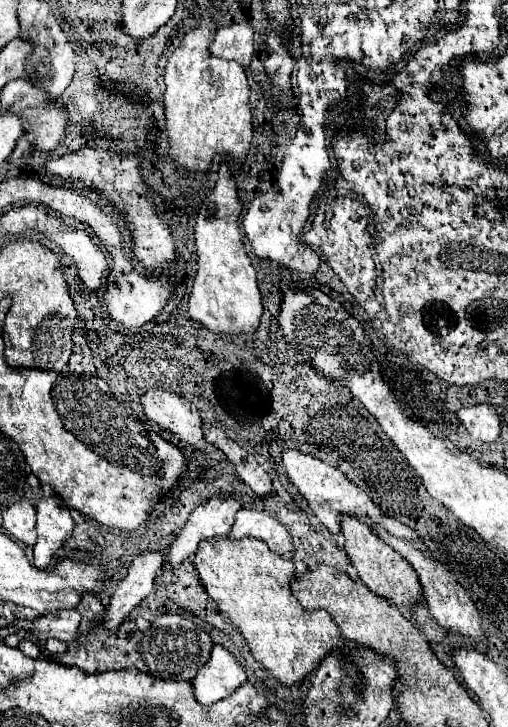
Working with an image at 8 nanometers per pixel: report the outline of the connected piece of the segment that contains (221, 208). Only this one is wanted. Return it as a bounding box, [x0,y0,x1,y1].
[188,164,262,334]

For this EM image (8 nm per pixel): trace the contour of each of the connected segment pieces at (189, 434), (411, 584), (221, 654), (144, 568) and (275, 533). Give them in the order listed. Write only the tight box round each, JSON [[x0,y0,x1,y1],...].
[[140,388,204,450],[340,514,422,608],[192,644,248,706],[102,552,162,630],[230,508,294,554]]

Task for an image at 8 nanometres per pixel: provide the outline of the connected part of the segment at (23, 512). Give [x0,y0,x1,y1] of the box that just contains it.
[4,498,36,544]

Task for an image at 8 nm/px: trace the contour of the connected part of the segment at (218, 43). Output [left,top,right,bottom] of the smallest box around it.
[210,18,256,66]

